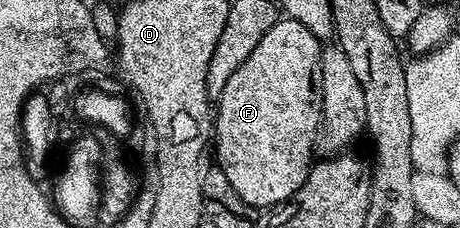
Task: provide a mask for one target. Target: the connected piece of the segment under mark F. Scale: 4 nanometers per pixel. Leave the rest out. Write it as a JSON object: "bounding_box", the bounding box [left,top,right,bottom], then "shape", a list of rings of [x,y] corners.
{"bounding_box":[213,16,323,208],"shape":[[[286,16],[280,17],[279,22],[273,24],[273,28],[269,28],[269,32],[265,32],[265,36],[261,36],[261,44],[257,44],[257,48],[253,48],[253,52],[249,52],[249,60],[245,60],[245,64],[241,64],[241,68],[237,68],[237,72],[233,72],[233,76],[229,76],[229,84],[225,84],[225,92],[221,92],[221,96],[217,100],[217,109],[213,114],[213,150],[215,146],[215,154],[219,157],[217,165],[228,177],[229,184],[233,186],[237,196],[251,207],[266,208],[275,206],[279,202],[286,202],[307,183],[307,173],[311,171],[313,165],[311,154],[313,155],[315,150],[315,140],[319,137],[319,122],[323,118],[322,55],[320,39],[315,38],[313,32],[309,32],[309,28],[305,28],[305,24]]]}

